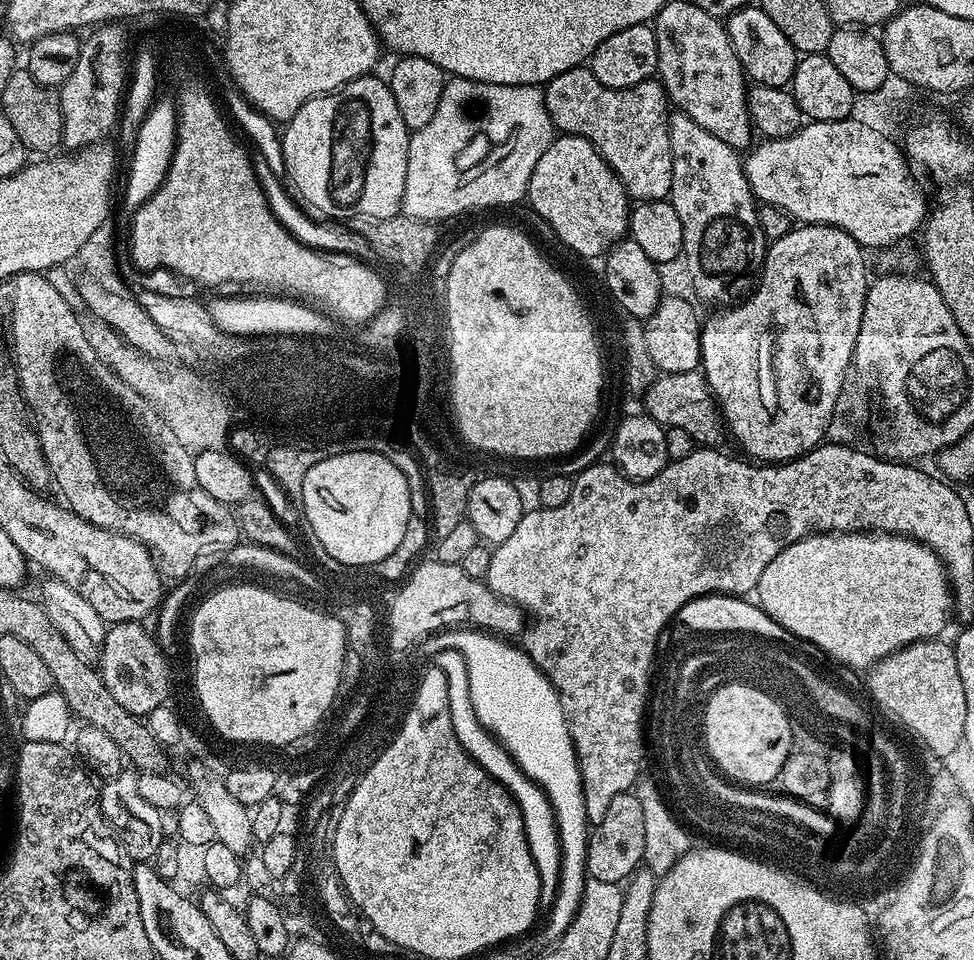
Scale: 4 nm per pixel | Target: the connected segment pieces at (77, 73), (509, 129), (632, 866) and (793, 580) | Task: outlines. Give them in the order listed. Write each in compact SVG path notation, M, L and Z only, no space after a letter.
M109 22L93 29L87 40L85 38L81 43L78 62L70 72L70 77L66 78L66 82L58 90L63 118L61 143L65 149L79 150L88 144L99 143L105 137L103 134L106 128L113 129L117 125L128 82L128 60L127 57L126 60L124 58L128 36L123 28L121 23Z
M449 79L434 118L409 135L403 215L441 222L471 208L523 201L530 174L553 139L552 119L537 85Z
M629 790L618 794L618 798L610 798L610 806L606 806L602 822L591 829L584 867L593 880L623 885L644 864L645 850L646 829L642 826L642 802L638 802L635 791Z
M879 530L822 532L786 546L786 550L775 556L766 570L762 570L754 596L760 599L758 604L764 616L781 624L800 642L806 642L810 636L818 638L836 634L837 645L848 646L852 652L861 650L866 663L871 665L919 640L937 639L954 613L948 570L938 554L908 536Z

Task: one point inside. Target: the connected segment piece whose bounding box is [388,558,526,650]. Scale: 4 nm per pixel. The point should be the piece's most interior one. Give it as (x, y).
(438, 596)

